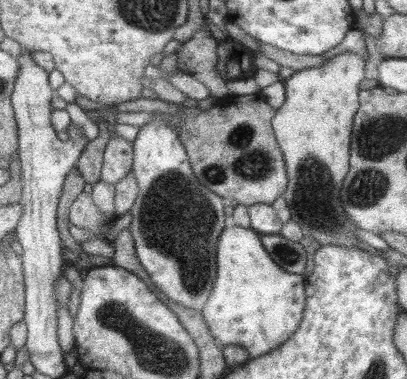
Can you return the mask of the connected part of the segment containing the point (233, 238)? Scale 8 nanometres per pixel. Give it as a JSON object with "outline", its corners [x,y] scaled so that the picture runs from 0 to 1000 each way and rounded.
{"outline":[[[558,591],[533,660],[533,731],[526,741],[521,778],[494,818],[514,873],[548,918],[568,908],[600,916],[617,947],[649,939],[686,916],[735,863],[752,805],[752,739],[742,726],[717,726],[683,704],[658,673],[629,607],[600,604],[575,591]]]}

